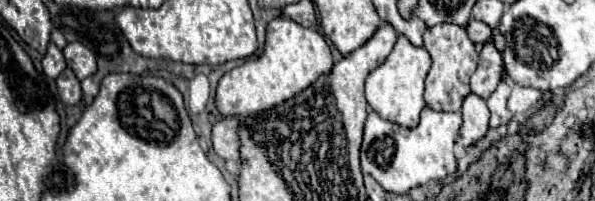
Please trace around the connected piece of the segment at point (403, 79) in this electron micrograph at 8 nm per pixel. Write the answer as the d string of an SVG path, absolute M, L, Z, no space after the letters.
M405 36L397 38L397 44L385 64L373 70L365 82L365 96L369 106L383 118L403 128L415 128L419 124L419 114L425 108L423 82L431 68L431 58L425 48L413 48Z

